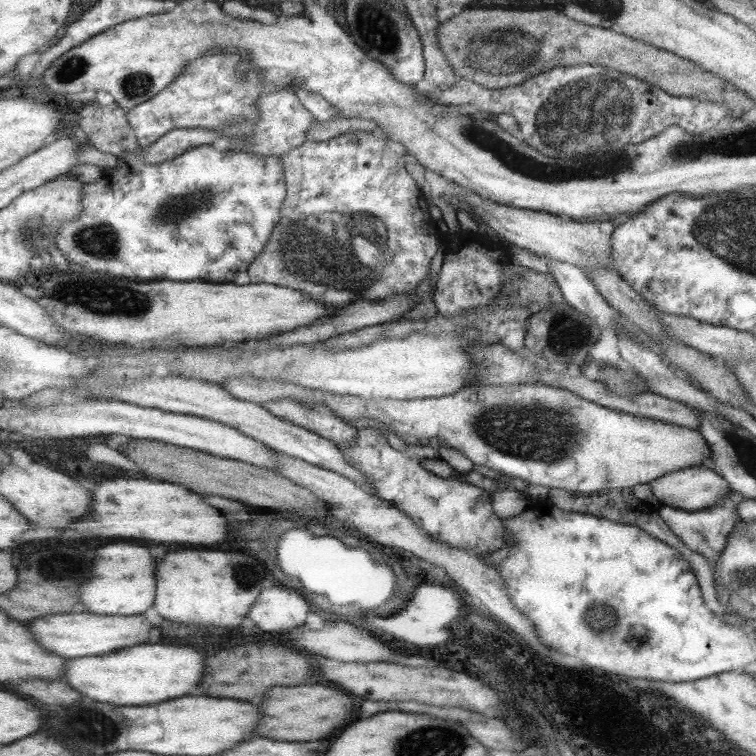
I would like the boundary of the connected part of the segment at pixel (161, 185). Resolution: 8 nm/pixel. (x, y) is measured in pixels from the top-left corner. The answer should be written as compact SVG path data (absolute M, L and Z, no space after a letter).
M202 145L193 148L178 156L178 158L160 164L148 163L142 157L144 147L136 153L126 155L126 159L119 159L119 167L111 171L104 171L101 181L86 185L86 212L82 213L76 221L66 221L62 234L58 235L58 248L70 262L78 265L84 264L86 268L92 268L96 272L104 274L116 274L116 276L132 278L132 280L160 280L160 278L174 278L180 282L192 282L192 280L206 280L206 282L235 283L240 272L250 270L253 263L269 247L272 235L282 222L285 212L286 199L289 198L289 184L286 180L284 160L280 156L262 156L246 153L241 150L218 150L212 145Z

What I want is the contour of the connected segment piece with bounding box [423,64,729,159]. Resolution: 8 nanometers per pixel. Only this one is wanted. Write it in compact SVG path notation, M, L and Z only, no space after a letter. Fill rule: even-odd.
M598 64L560 65L536 74L522 82L504 88L489 89L481 84L466 80L455 73L456 81L450 87L435 92L423 92L434 104L472 104L481 112L488 114L512 114L516 118L520 137L528 145L542 154L554 158L572 158L572 156L596 156L598 152L618 150L624 144L638 144L666 130L666 127L678 125L686 131L700 134L702 131L716 127L716 123L729 116L728 107L714 103L714 101L702 101L687 96L674 96L660 87L651 85L635 76L625 72L598 66ZM610 130L616 138L610 142Z

